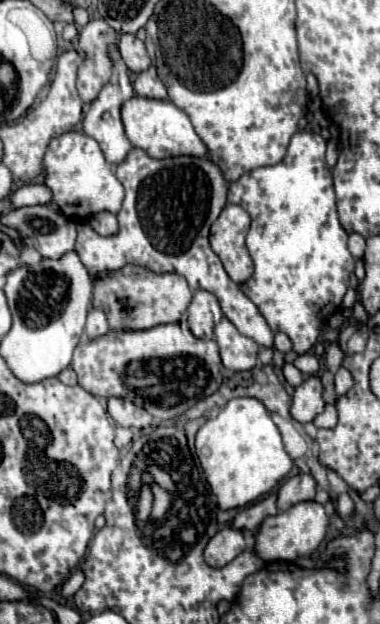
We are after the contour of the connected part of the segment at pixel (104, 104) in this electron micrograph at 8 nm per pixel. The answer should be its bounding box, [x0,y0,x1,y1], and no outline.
[82,45,134,165]

